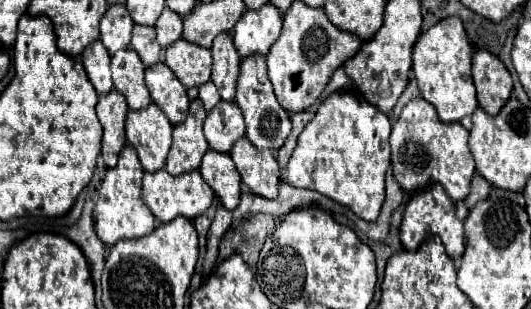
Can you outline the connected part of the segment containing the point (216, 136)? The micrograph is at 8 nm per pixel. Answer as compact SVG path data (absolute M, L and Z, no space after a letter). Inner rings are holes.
M221 100L205 118L205 138L217 152L229 152L231 146L245 136L243 112L235 102Z

